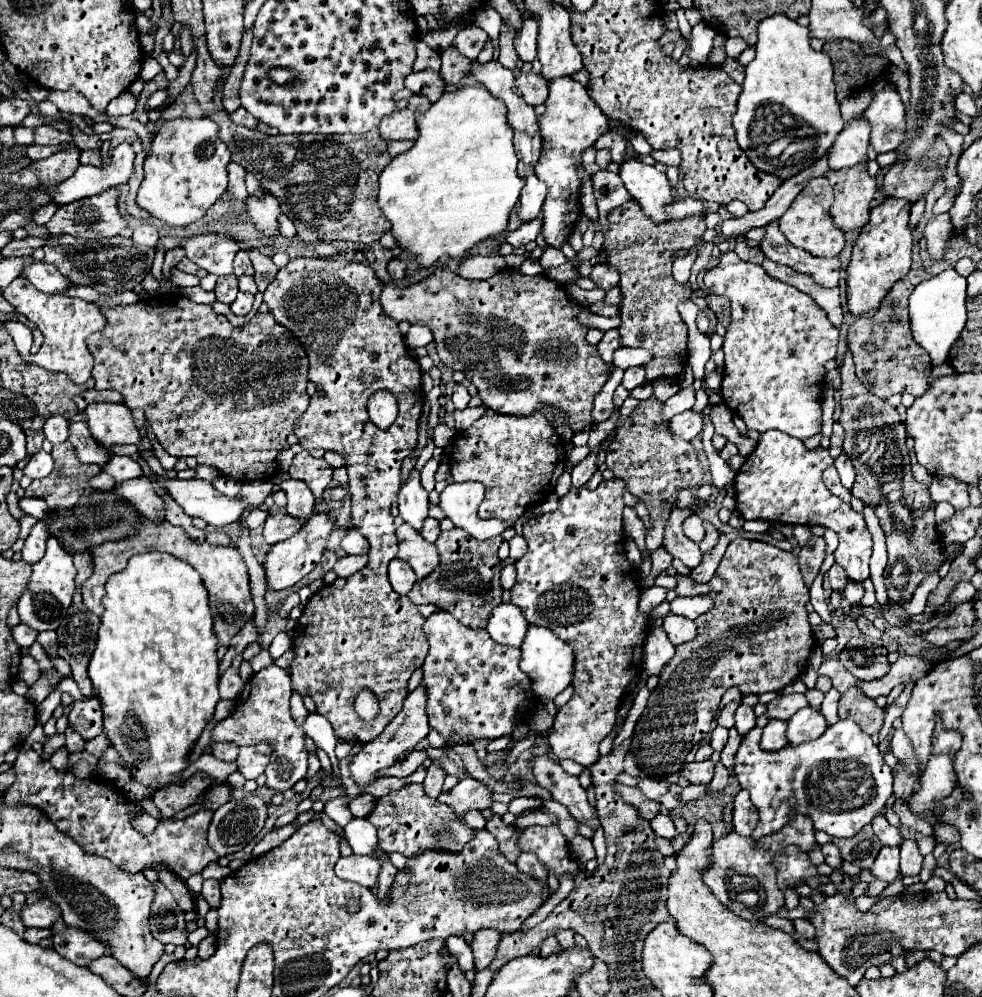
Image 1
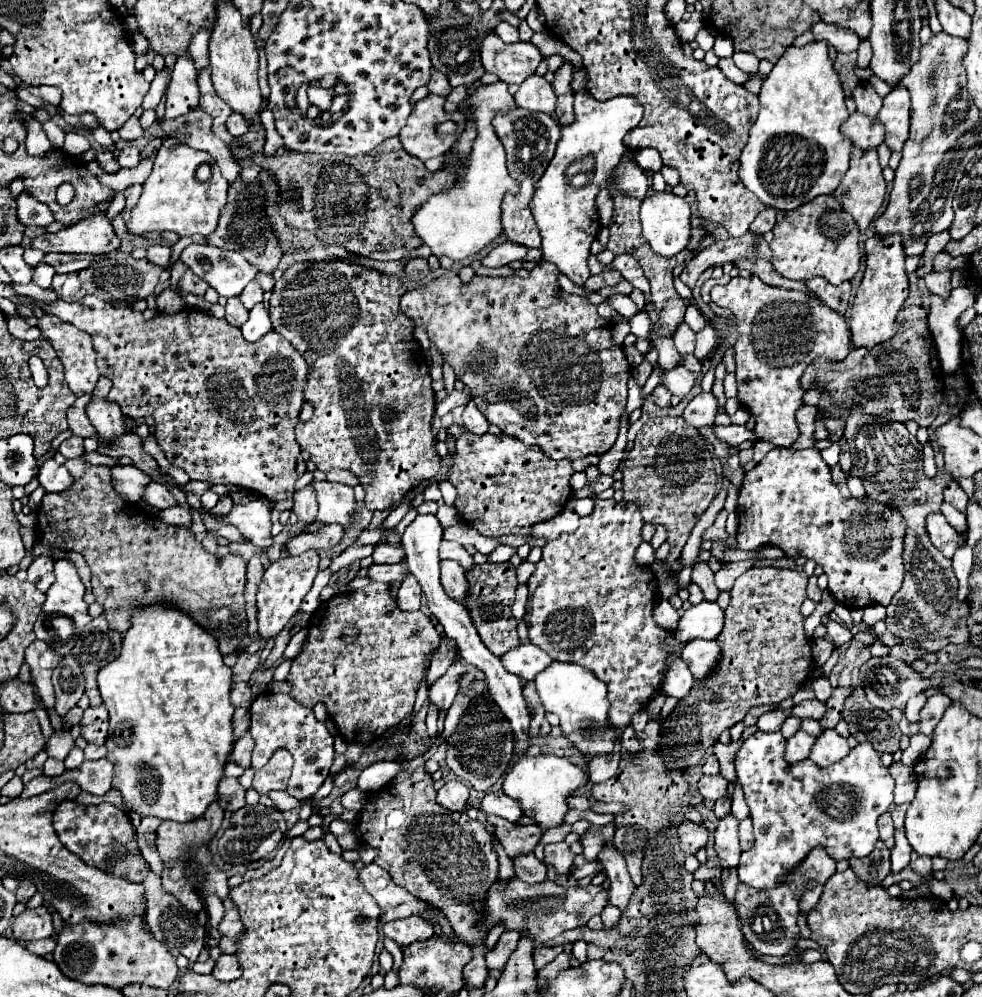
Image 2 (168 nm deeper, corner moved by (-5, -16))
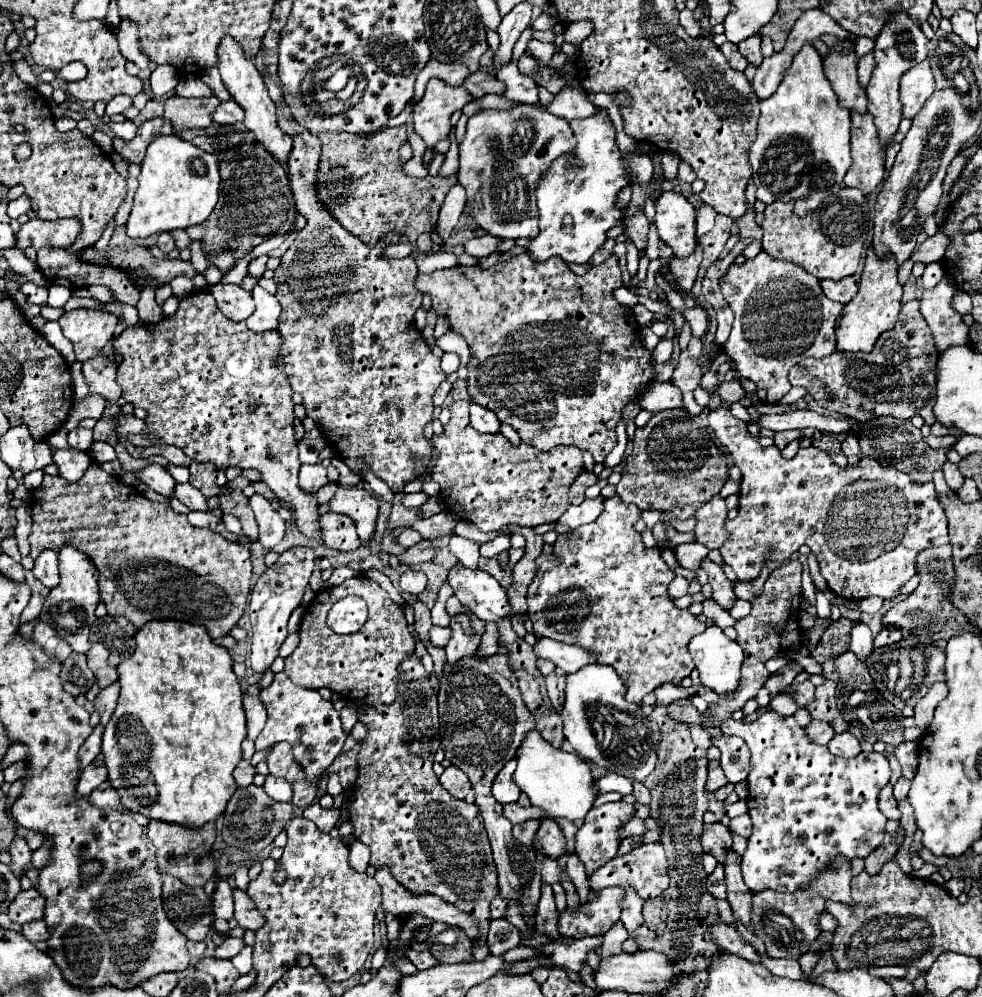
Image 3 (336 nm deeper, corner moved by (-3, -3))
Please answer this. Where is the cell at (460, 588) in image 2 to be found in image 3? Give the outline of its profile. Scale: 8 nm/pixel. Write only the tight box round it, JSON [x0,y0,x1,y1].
[449,569,513,621]

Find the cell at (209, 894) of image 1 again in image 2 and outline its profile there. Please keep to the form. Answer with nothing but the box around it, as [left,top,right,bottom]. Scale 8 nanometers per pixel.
[219,898,241,938]

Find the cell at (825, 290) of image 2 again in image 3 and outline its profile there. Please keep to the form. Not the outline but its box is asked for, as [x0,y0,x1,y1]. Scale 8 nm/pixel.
[821,277,857,305]

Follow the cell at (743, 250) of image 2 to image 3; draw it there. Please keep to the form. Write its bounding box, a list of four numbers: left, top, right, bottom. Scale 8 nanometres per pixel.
[669,247,701,293]

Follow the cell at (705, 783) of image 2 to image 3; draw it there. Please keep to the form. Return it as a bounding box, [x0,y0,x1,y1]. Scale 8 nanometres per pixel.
[707,761,727,791]

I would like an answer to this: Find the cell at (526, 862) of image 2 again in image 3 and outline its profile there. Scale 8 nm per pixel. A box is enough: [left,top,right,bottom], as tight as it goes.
[513,819,539,847]

